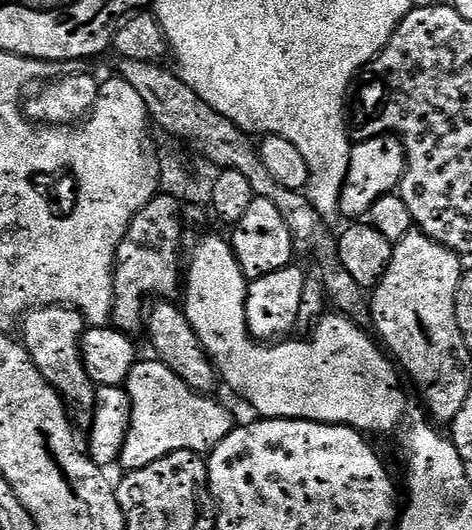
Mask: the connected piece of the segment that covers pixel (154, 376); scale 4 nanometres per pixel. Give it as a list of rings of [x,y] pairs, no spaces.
[[[158,359],[151,360],[137,360],[126,382],[132,410],[126,443],[118,462],[124,471],[141,469],[174,451],[207,455],[234,428],[234,420],[226,406],[211,401],[211,396],[194,392],[185,381],[178,379],[178,375],[174,375],[174,371],[170,371],[170,367]]]

